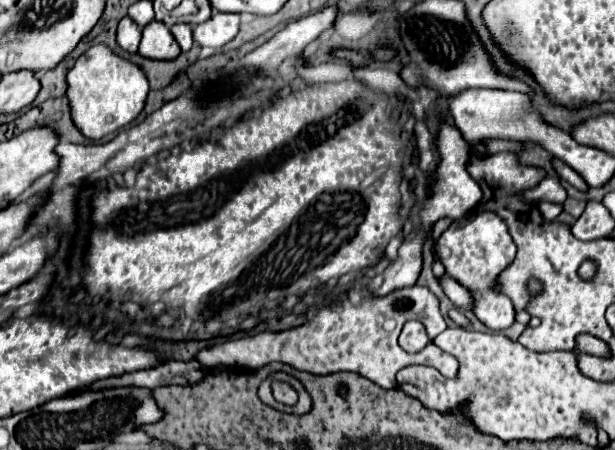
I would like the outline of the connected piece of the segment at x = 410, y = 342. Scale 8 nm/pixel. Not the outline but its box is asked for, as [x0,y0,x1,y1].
[398,322,428,354]

